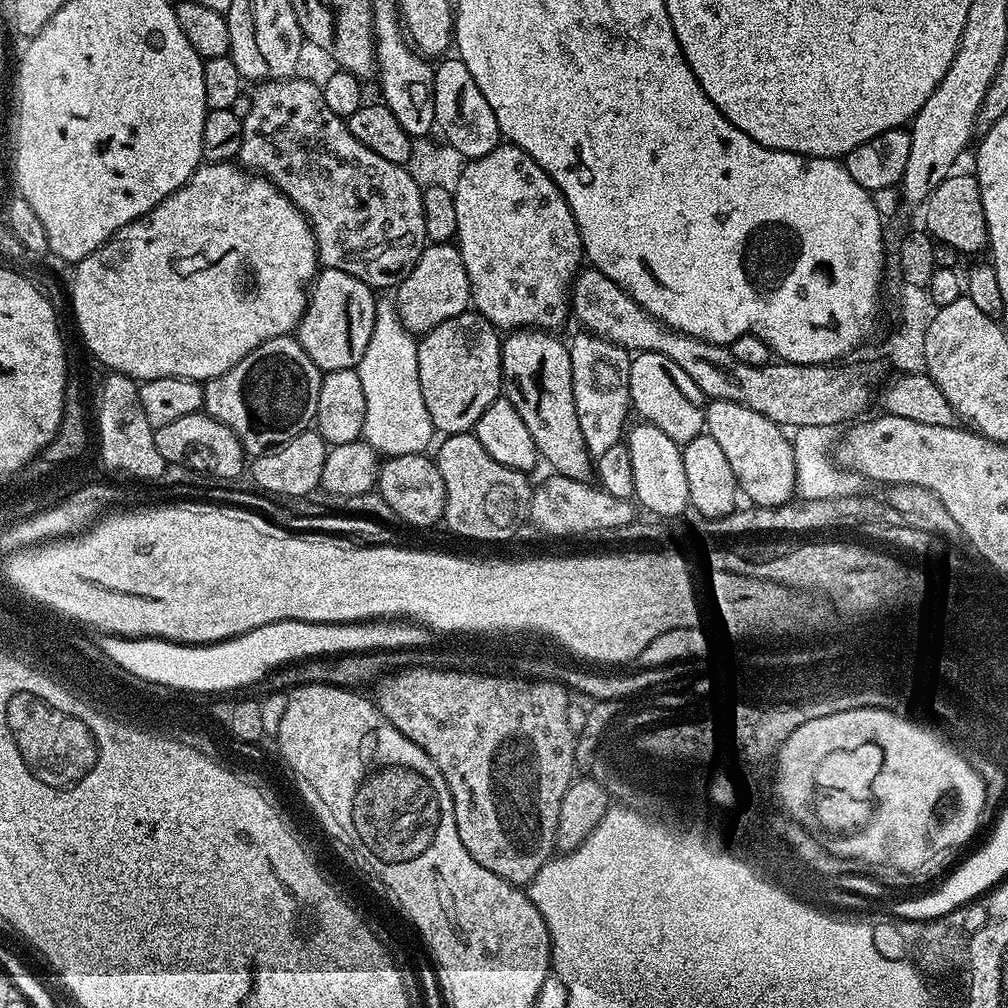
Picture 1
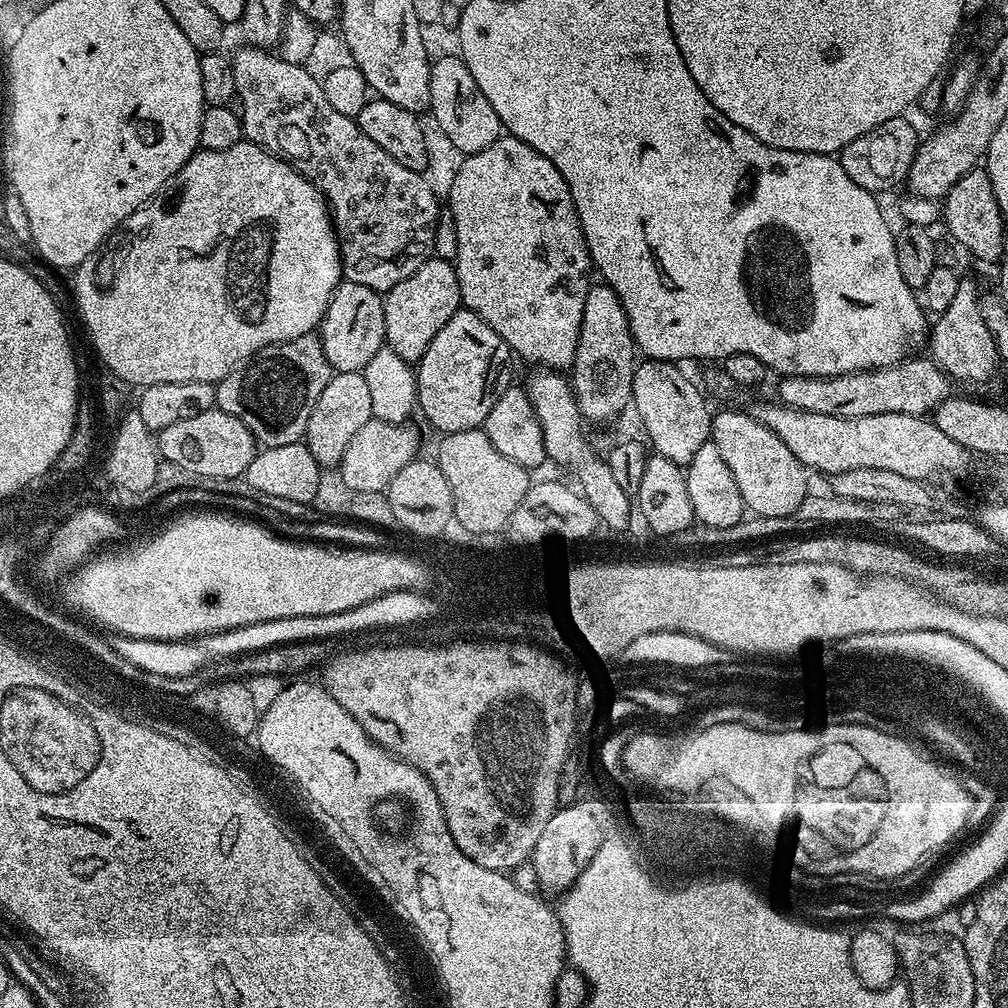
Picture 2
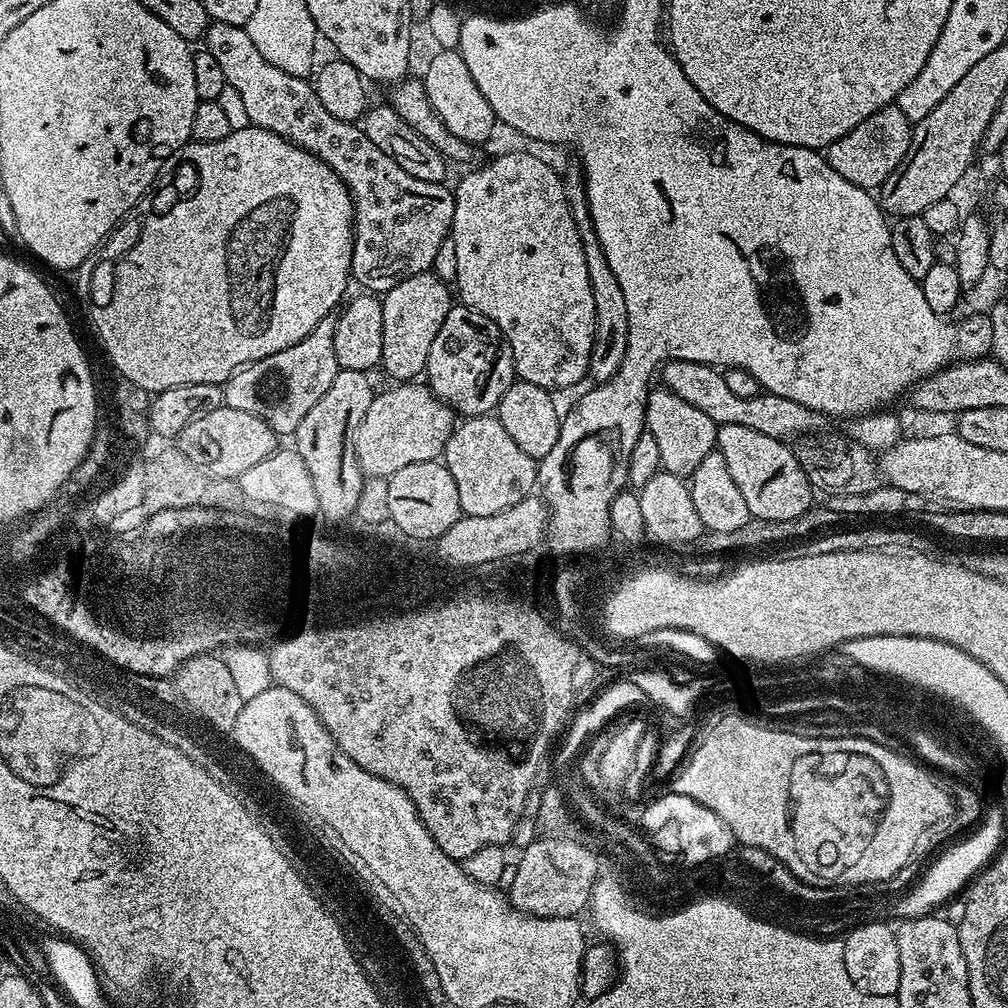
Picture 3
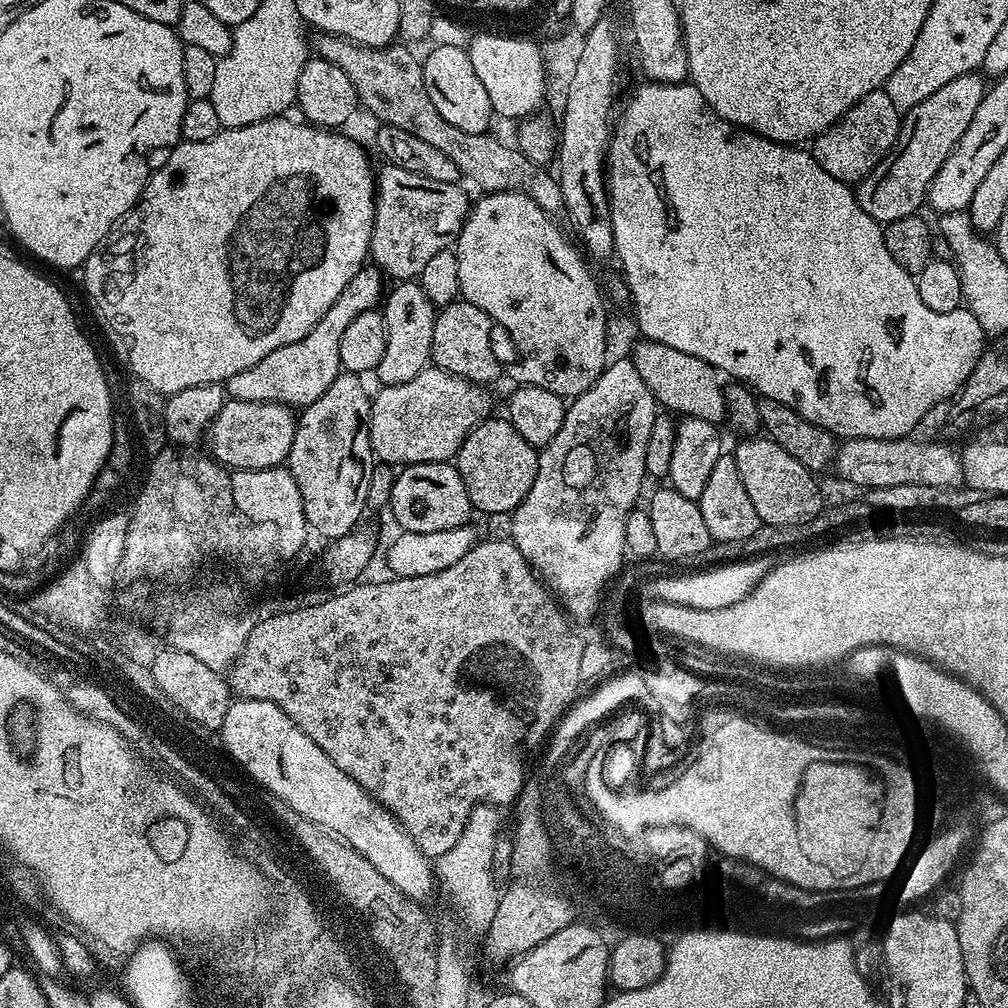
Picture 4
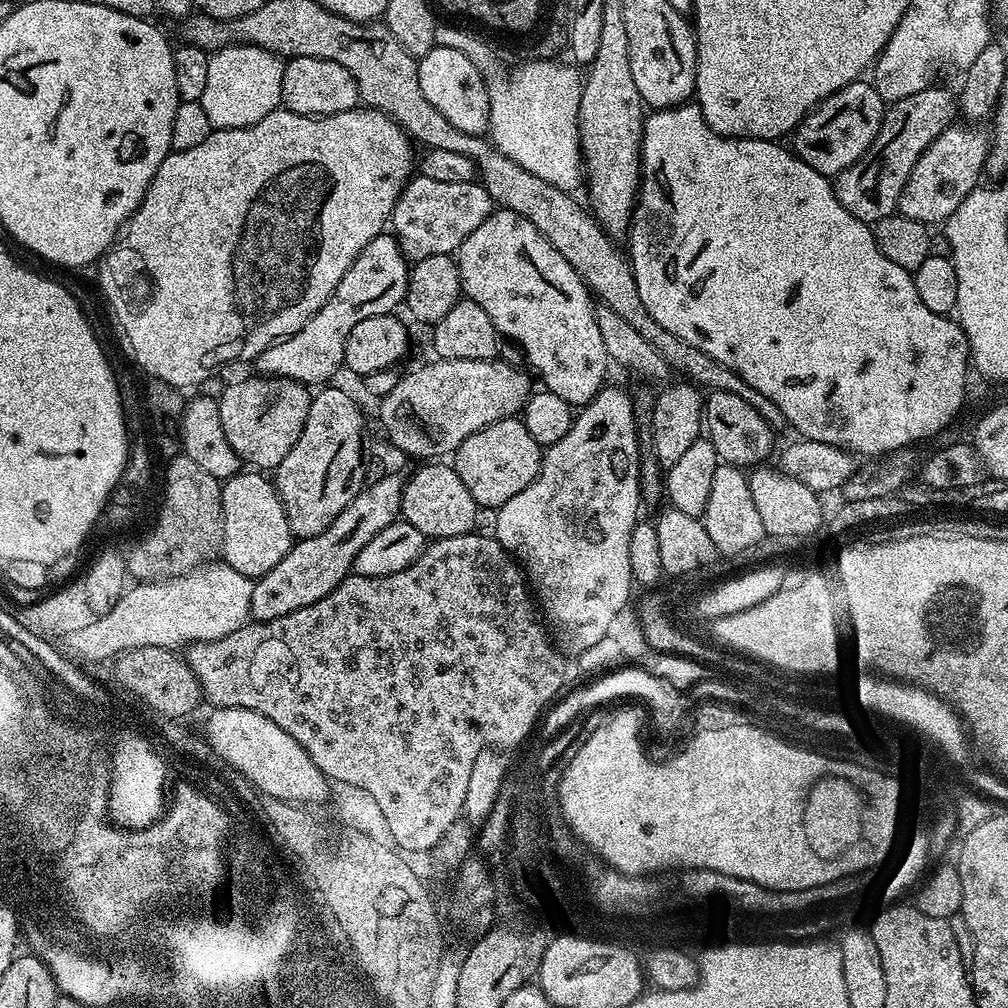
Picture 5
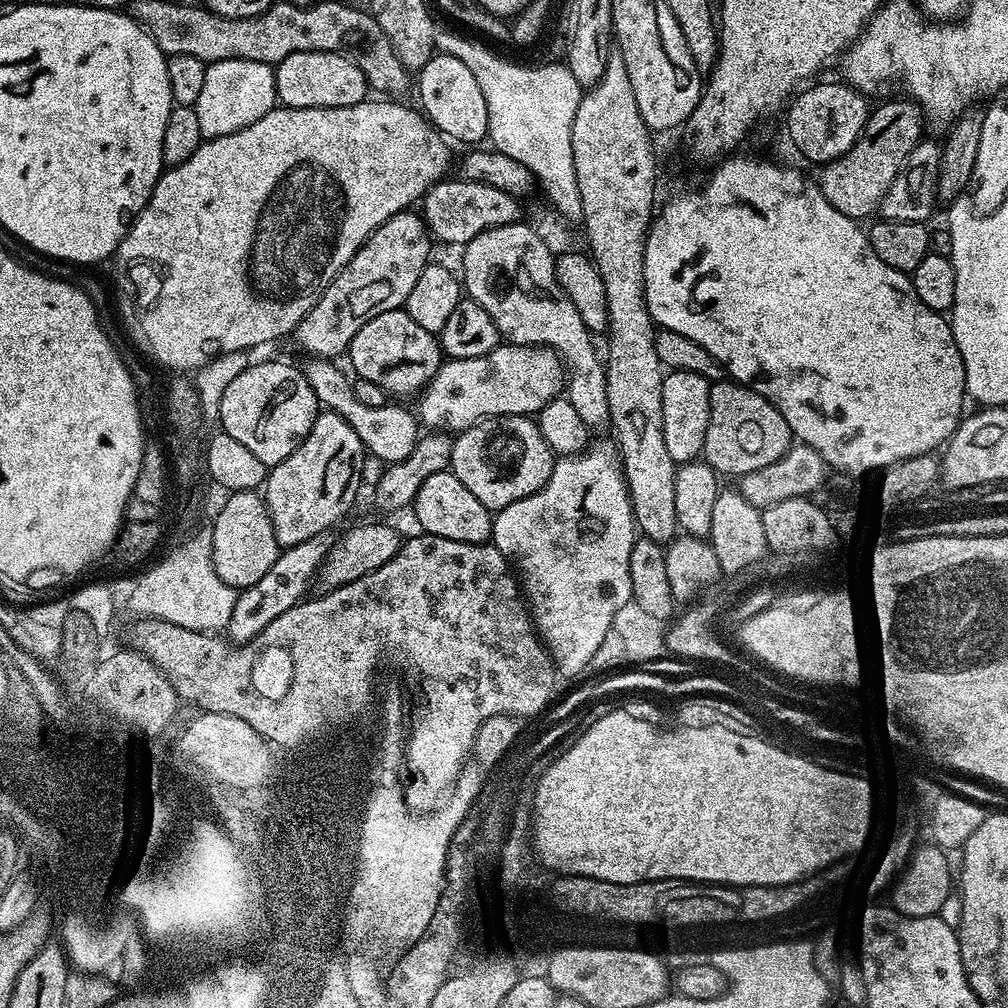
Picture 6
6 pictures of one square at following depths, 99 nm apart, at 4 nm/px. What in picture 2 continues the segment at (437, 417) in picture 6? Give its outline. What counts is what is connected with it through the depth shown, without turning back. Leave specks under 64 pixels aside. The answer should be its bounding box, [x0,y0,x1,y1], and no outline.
[338,419,420,492]

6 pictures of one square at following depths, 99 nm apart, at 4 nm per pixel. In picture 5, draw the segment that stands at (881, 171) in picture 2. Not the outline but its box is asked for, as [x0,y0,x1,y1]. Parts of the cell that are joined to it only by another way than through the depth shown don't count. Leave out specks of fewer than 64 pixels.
[794,78,886,178]

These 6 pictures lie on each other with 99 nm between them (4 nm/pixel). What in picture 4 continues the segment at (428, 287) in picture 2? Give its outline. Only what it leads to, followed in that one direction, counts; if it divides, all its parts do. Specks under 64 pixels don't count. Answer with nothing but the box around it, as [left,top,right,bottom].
[374,280,438,386]

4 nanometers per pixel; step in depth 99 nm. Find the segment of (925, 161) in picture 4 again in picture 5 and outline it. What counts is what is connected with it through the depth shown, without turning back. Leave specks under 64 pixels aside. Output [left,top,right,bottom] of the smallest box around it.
[834,86,958,226]

